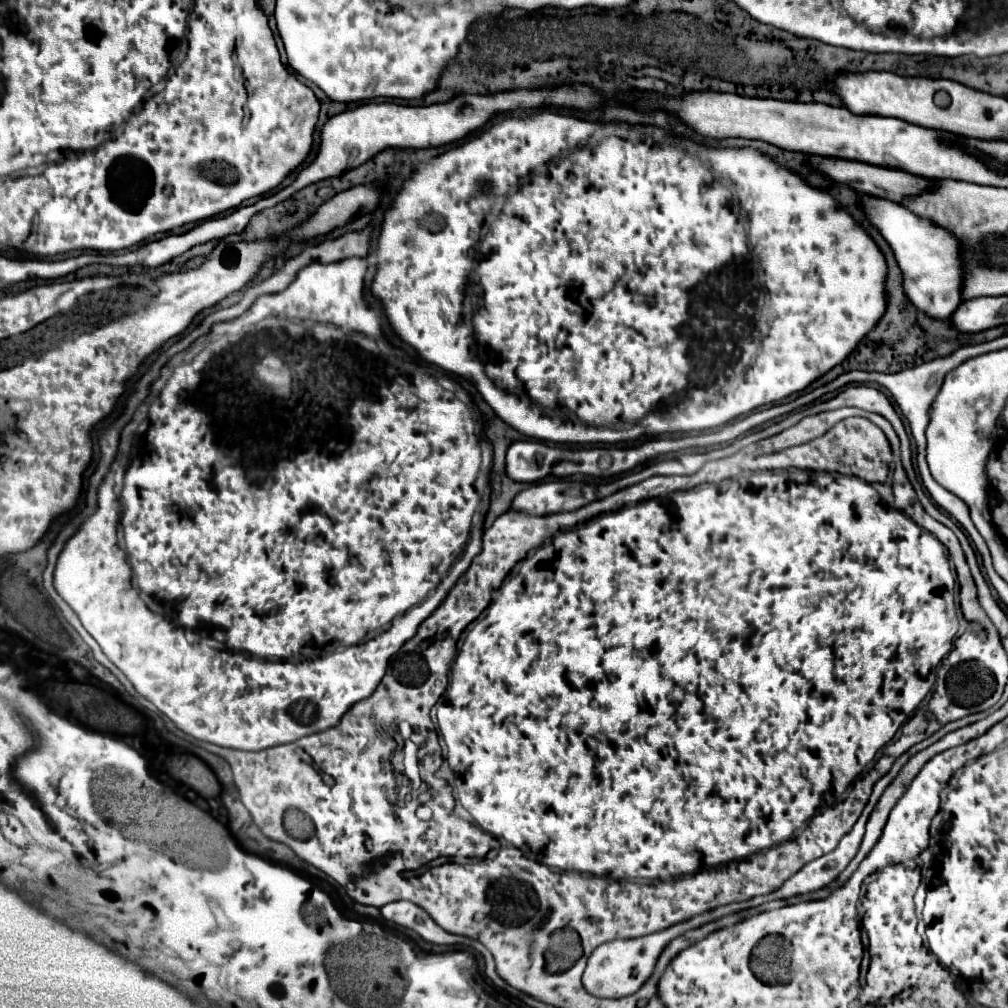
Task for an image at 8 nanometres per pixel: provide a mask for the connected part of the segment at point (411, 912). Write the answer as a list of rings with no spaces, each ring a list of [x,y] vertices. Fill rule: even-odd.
[[[390,902],[384,908],[380,908],[380,912],[384,914],[386,920],[392,920],[404,928],[414,930],[416,934],[420,934],[426,942],[434,942],[434,944],[466,944],[468,938],[444,932],[430,916],[426,910],[418,908],[414,902]]]

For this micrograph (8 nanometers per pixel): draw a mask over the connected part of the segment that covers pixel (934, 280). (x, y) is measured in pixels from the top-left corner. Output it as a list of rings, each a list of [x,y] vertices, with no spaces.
[[[866,196],[864,206],[872,224],[880,230],[886,242],[898,244],[894,246],[894,256],[904,274],[906,296],[928,316],[950,318],[962,304],[962,260],[958,260],[958,236],[914,216],[902,204],[892,200]]]

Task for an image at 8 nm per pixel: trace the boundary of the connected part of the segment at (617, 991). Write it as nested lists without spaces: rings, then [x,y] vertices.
[[[686,922],[686,924],[672,926],[668,930],[662,930],[658,934],[652,934],[652,936],[634,938],[634,940],[612,940],[612,942],[606,942],[606,944],[598,946],[592,952],[592,956],[588,958],[588,966],[586,966],[584,976],[582,976],[584,988],[592,996],[598,996],[598,998],[626,998],[626,996],[632,996],[634,992],[638,992],[642,988],[642,984],[648,980],[648,976],[652,976],[654,964],[658,962],[658,956],[662,954],[662,950],[674,938],[684,936],[692,928],[694,928],[694,924]]]

